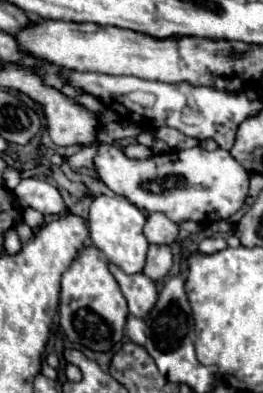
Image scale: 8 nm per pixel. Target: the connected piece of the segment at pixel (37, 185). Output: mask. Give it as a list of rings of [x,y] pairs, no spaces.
[[[22,179],[16,187],[16,195],[32,209],[46,213],[46,215],[56,215],[56,217],[64,217],[68,213],[68,207],[60,195],[60,191],[44,181],[44,179]]]

